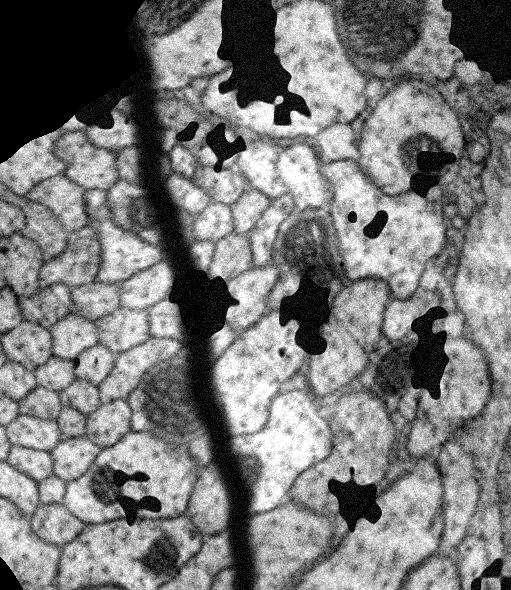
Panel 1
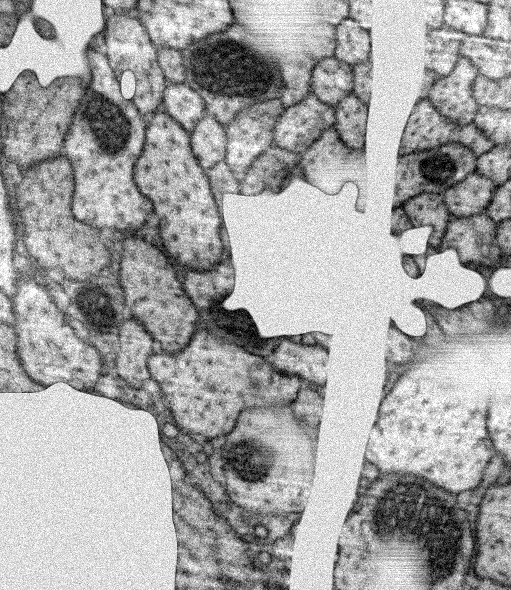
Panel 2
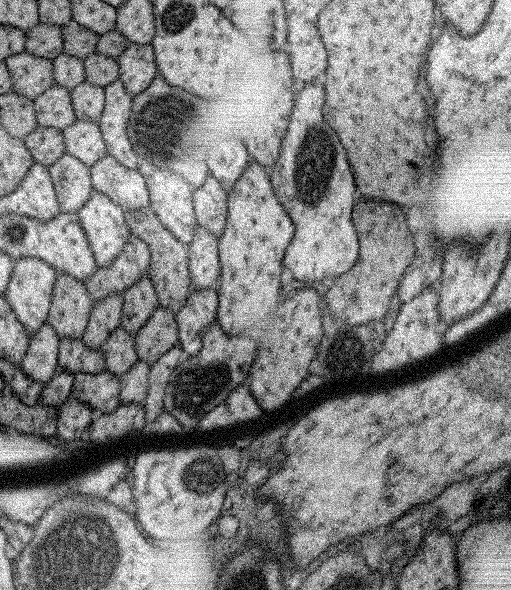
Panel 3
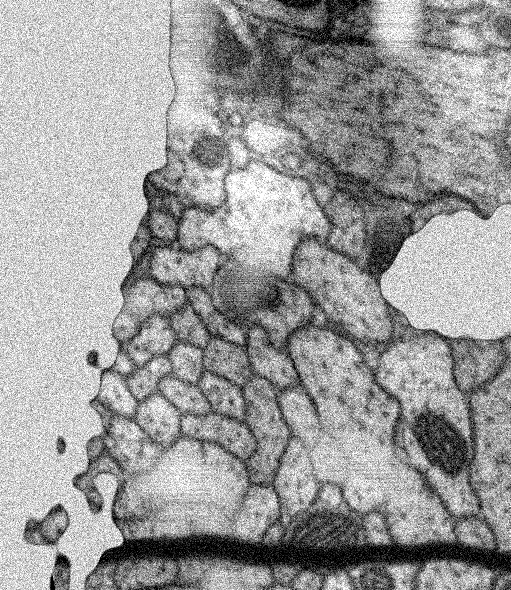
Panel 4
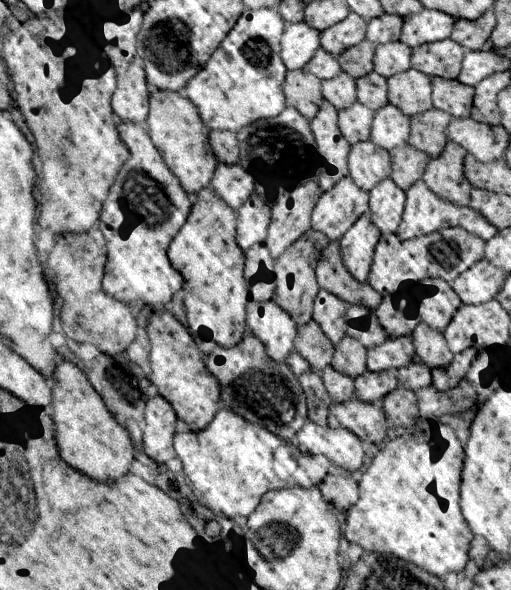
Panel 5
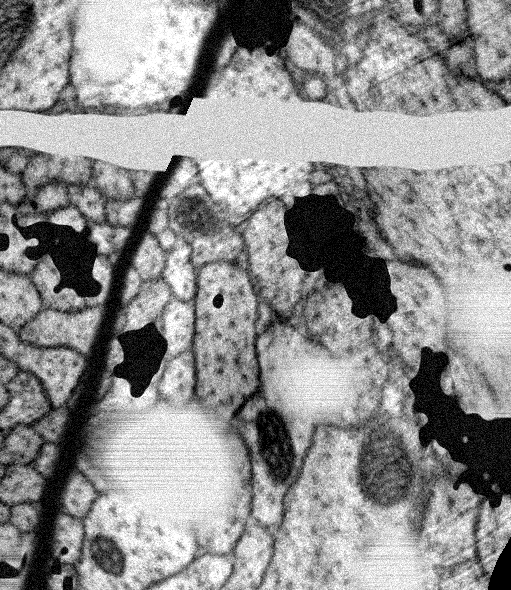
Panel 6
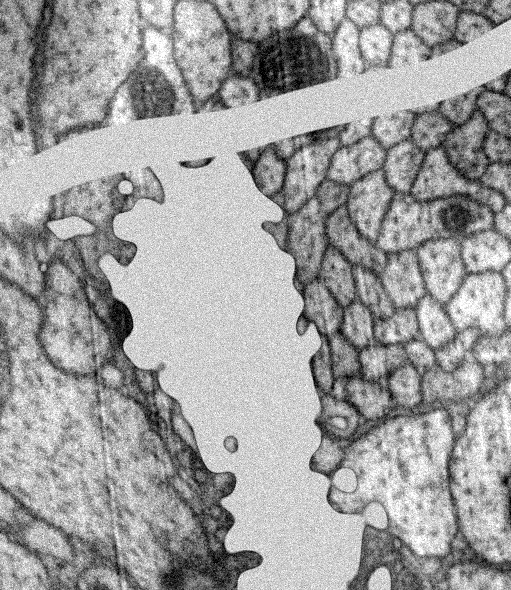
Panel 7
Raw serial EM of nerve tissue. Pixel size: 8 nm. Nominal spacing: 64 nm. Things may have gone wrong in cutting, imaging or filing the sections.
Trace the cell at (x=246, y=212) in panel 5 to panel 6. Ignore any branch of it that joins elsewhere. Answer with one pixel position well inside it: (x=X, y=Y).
(x=177, y=383)

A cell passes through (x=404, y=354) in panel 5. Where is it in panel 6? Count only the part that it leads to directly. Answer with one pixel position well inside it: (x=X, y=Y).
(x=102, y=240)

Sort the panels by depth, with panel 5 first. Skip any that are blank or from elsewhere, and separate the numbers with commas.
5, 2, 1, 7, 3, 4, 6

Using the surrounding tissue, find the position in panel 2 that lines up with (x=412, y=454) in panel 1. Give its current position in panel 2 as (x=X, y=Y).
(x=19, y=271)

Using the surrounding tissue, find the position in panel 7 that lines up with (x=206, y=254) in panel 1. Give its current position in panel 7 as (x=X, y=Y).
(x=341, y=291)

